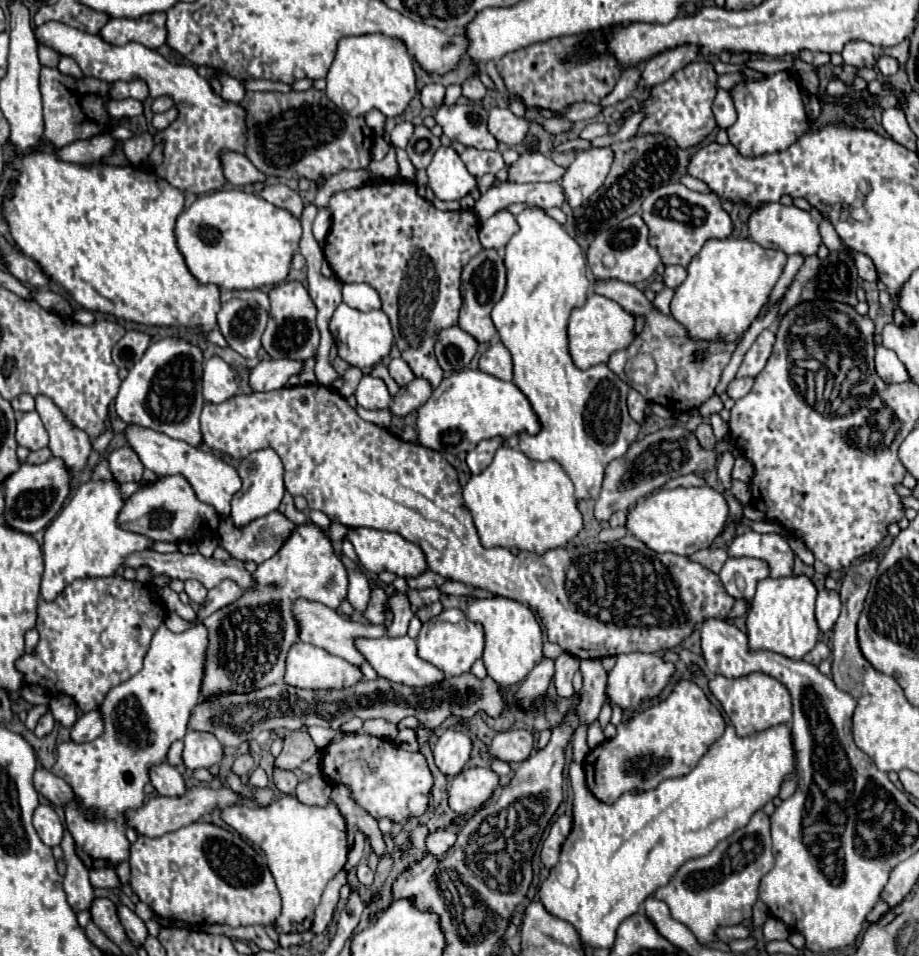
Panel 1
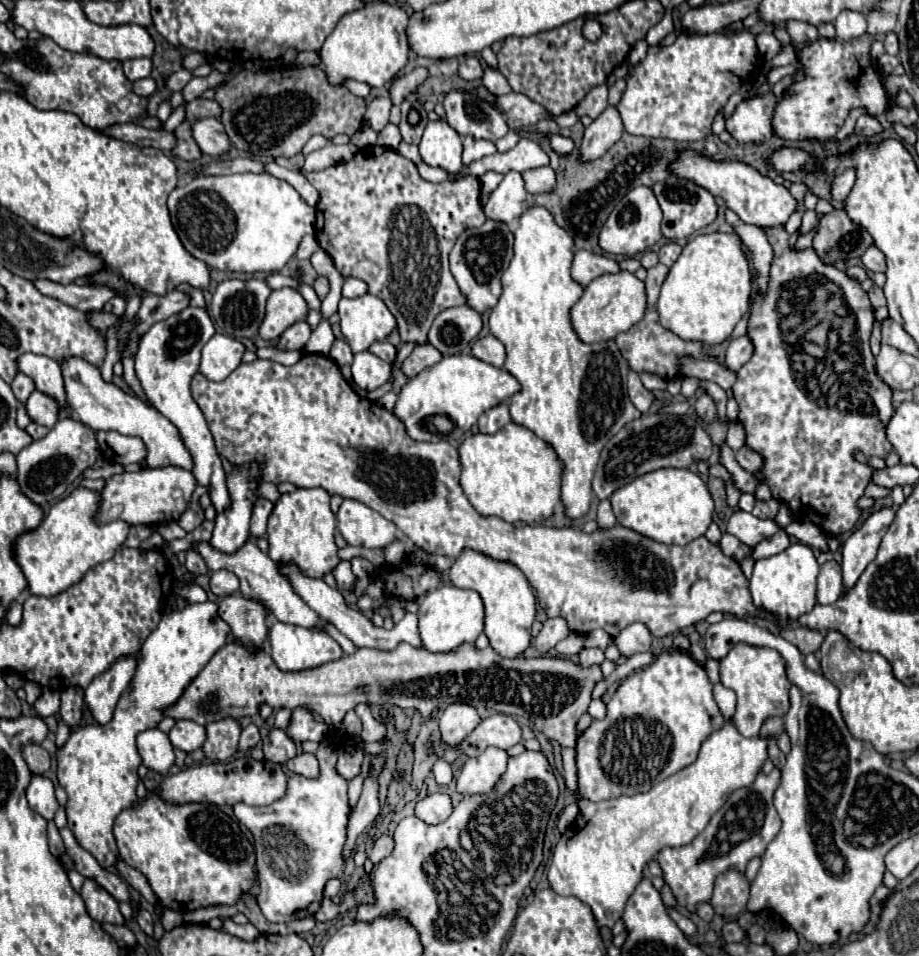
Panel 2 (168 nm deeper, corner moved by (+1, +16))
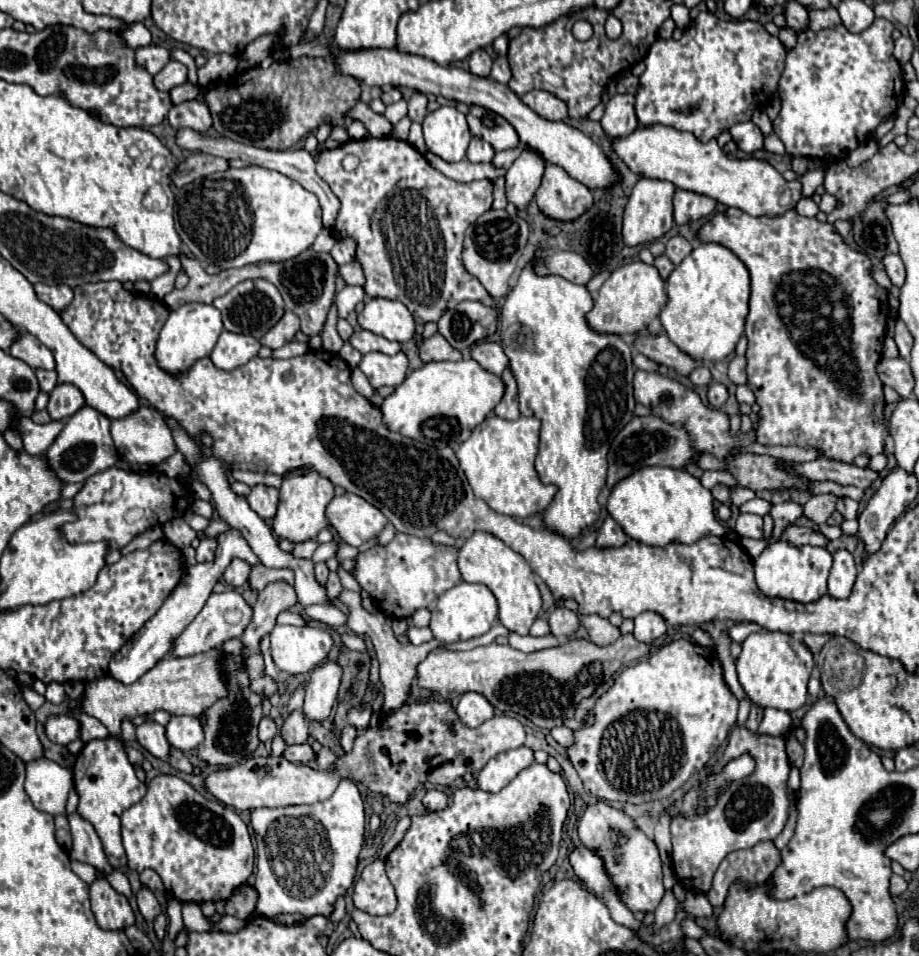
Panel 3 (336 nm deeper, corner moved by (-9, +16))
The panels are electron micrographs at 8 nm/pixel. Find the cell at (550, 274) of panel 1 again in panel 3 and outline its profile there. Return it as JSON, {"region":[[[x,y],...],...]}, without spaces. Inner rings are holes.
{"region":[[[533,260],[525,264],[525,268],[521,270],[517,284],[513,290],[509,290],[509,294],[505,296],[505,304],[501,308],[501,346],[505,350],[505,356],[509,358],[509,366],[515,374],[515,380],[519,384],[519,408],[521,408],[521,416],[535,416],[541,420],[541,442],[539,442],[539,454],[535,458],[535,470],[539,474],[539,480],[543,484],[553,484],[557,486],[557,492],[551,500],[551,504],[545,508],[543,512],[543,526],[555,534],[565,536],[567,540],[575,538],[581,534],[583,528],[593,526],[593,522],[599,518],[599,494],[601,488],[605,486],[605,476],[607,476],[607,450],[609,450],[609,442],[615,438],[615,434],[619,432],[619,428],[623,428],[631,418],[633,418],[633,408],[635,408],[635,400],[633,400],[633,388],[631,388],[631,380],[633,380],[633,362],[631,362],[631,350],[629,346],[621,340],[621,336],[617,334],[599,334],[595,332],[589,324],[587,324],[587,312],[593,308],[593,298],[587,292],[585,286],[577,286],[571,284],[569,280],[563,280],[561,276],[535,276],[533,272]]]}

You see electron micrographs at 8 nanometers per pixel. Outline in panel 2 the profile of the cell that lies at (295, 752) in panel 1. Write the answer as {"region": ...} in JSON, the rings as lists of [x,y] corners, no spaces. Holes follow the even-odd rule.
{"region":[[[297,708],[297,712],[293,712],[293,716],[291,716],[291,722],[285,732],[293,742],[299,742],[299,744],[305,740],[321,742],[325,738],[325,734],[329,732],[329,726],[315,722],[309,710]]]}

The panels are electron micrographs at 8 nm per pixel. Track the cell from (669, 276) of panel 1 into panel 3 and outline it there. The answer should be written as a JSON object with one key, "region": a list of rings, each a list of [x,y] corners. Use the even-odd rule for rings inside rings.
{"region":[[[673,236],[673,238],[669,238],[669,242],[667,242],[665,256],[677,266],[677,264],[679,264],[691,250],[693,250],[691,244],[689,244],[683,236]]]}

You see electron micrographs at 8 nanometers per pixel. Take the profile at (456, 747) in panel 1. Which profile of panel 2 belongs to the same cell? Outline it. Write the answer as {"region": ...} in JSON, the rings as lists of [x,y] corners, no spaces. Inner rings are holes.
{"region":[[[451,704],[439,718],[439,732],[447,746],[457,748],[481,722],[477,710],[469,704]]]}

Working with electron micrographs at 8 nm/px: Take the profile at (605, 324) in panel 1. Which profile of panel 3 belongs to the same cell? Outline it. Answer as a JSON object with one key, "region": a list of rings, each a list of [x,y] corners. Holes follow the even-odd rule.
{"region":[[[641,260],[619,266],[599,288],[593,310],[587,314],[587,322],[593,330],[605,334],[635,334],[647,330],[647,324],[655,320],[661,308],[667,304],[665,280],[659,276],[657,268]]]}

